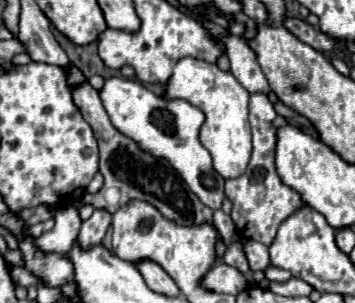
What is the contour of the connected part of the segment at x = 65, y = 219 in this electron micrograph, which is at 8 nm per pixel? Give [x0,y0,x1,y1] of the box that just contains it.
[34,206,82,254]

